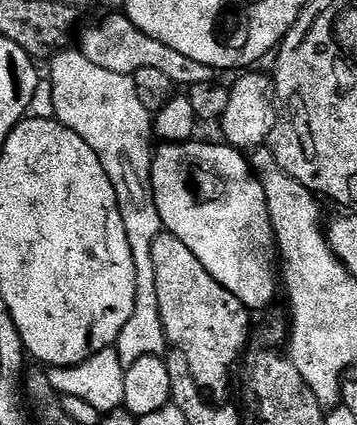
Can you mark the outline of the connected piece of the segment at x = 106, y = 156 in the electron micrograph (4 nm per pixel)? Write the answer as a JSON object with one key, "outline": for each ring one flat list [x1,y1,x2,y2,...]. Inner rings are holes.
{"outline":[[81,50,59,51,49,60,52,85,54,118,72,133,84,137,92,145,92,153,100,157,112,189,116,189,116,201,120,205,120,217,124,217,124,233,128,233,128,245,132,245,132,261,136,261,136,305,132,317,120,329,116,344,120,365,125,368,136,365,142,357,165,356,168,351,164,325,160,321,160,301,156,301,156,273,152,265,152,241,163,231,160,213,156,209,154,192,150,190,150,166,154,151,150,147,154,135,152,112,144,109,140,97,136,97,136,85,132,75,112,73,92,65]]}

